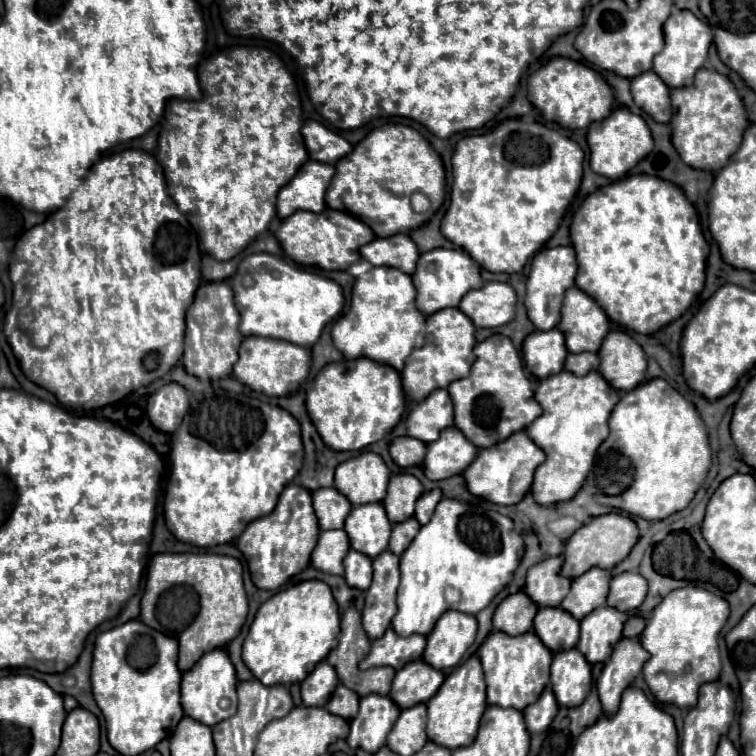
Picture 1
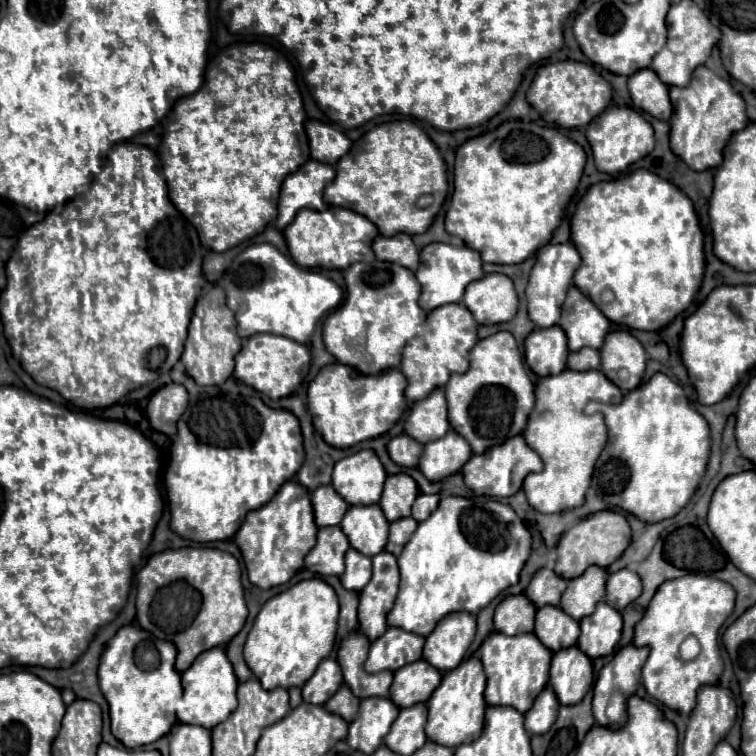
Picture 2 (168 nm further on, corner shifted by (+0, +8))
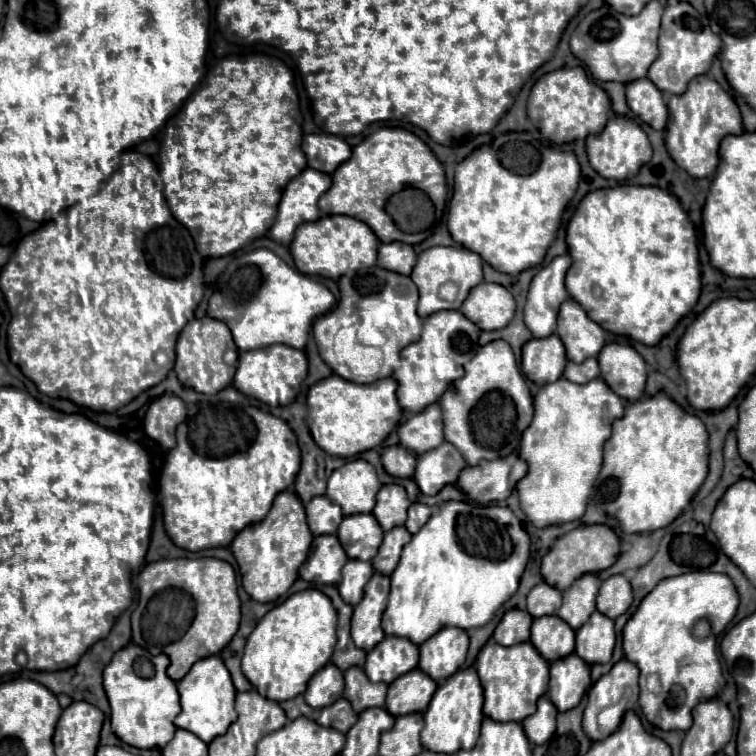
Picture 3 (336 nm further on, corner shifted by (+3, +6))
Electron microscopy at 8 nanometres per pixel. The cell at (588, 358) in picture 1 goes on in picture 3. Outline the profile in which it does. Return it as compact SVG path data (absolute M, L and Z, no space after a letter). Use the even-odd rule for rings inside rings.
M585 359L585 363L573 363L569 361L565 367L565 379L573 381L573 383L587 383L591 379L599 377L599 367L597 367L597 359Z

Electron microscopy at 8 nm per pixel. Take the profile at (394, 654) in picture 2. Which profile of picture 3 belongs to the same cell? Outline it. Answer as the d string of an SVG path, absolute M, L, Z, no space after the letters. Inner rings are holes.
M387 635L377 647L373 647L373 651L367 653L367 663L363 669L373 683L391 683L415 667L417 645L409 643L405 637Z

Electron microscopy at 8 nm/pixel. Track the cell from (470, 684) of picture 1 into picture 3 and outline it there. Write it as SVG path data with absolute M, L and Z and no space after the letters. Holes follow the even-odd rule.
M473 667L457 671L457 675L451 675L445 683L439 685L425 711L425 727L421 731L423 747L447 755L473 747L473 743L477 743L477 735L483 721L481 709L483 709L483 687L477 671Z

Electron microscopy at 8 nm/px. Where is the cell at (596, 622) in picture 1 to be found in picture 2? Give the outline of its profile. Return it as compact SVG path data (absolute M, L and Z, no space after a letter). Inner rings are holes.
M600 601L596 611L580 621L580 629L580 651L584 651L590 659L612 655L622 635L622 617L608 603Z

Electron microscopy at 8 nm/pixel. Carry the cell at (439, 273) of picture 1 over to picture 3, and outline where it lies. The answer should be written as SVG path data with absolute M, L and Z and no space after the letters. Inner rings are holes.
M434 246L425 249L417 265L411 273L413 283L419 289L419 303L417 303L417 313L419 317L427 317L431 313L443 310L457 310L461 307L463 299L467 297L469 289L479 285L483 281L483 271L481 271L481 257L465 247L455 246Z

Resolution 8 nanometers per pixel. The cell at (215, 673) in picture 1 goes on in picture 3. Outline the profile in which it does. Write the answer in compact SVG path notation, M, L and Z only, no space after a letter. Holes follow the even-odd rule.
M219 655L199 659L189 669L185 679L177 681L177 689L181 695L181 713L175 717L175 725L195 733L201 741L211 743L211 739L215 739L217 735L223 735L227 731L227 727L237 719L237 713L233 707L237 691L233 687L231 675L229 675L225 663L221 663Z

